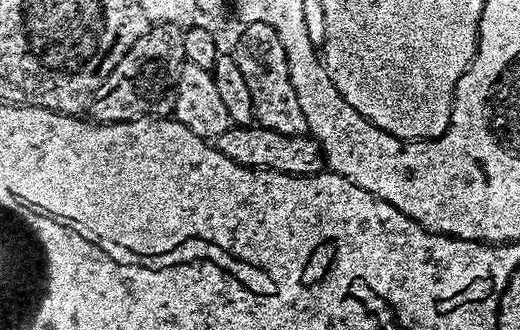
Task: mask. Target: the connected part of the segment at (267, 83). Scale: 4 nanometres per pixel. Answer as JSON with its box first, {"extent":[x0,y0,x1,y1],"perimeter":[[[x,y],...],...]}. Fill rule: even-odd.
{"extent":[230,23,308,135],"perimeter":[[[250,23],[243,30],[236,48],[231,48],[230,54],[250,89],[250,101],[254,103],[253,120],[259,126],[274,129],[283,135],[308,134],[306,116],[298,105],[298,93],[294,93],[294,85],[290,85],[286,51],[282,49],[278,35],[265,23]]]}

